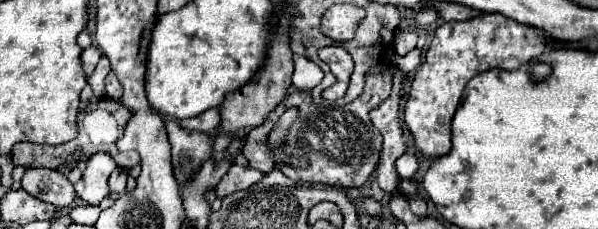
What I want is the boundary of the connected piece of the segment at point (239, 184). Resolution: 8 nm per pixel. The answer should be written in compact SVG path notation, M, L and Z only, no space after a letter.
M233 165L227 175L219 181L219 185L215 187L215 195L219 199L235 193L235 191L243 191L249 189L251 185L259 183L263 179L263 173L259 173L257 169L241 169L239 165Z

